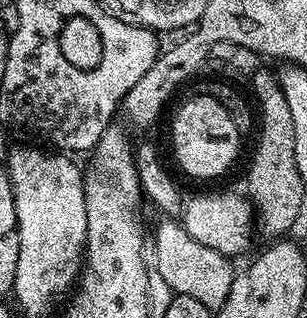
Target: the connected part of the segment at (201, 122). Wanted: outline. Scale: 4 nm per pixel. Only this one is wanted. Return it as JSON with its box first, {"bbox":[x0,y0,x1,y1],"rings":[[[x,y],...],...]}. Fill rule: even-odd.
{"bbox":[171,94,241,180],"rings":[[[206,94],[189,97],[171,120],[171,148],[175,151],[175,160],[180,170],[195,180],[225,175],[239,156],[239,136],[241,130],[233,122],[229,110]]]}

